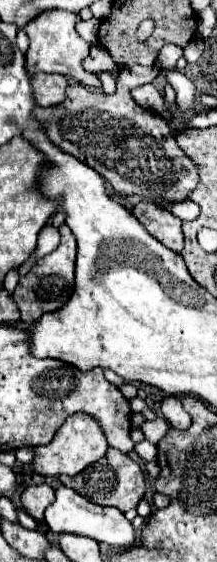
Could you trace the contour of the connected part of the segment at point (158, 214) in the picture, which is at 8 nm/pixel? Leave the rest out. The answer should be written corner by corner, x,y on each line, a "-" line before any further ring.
137,203
133,213
139,219
139,223
149,231
149,235
153,235
171,251
181,253
183,249
181,219
177,219
167,209
159,209
157,205
151,205
151,203

